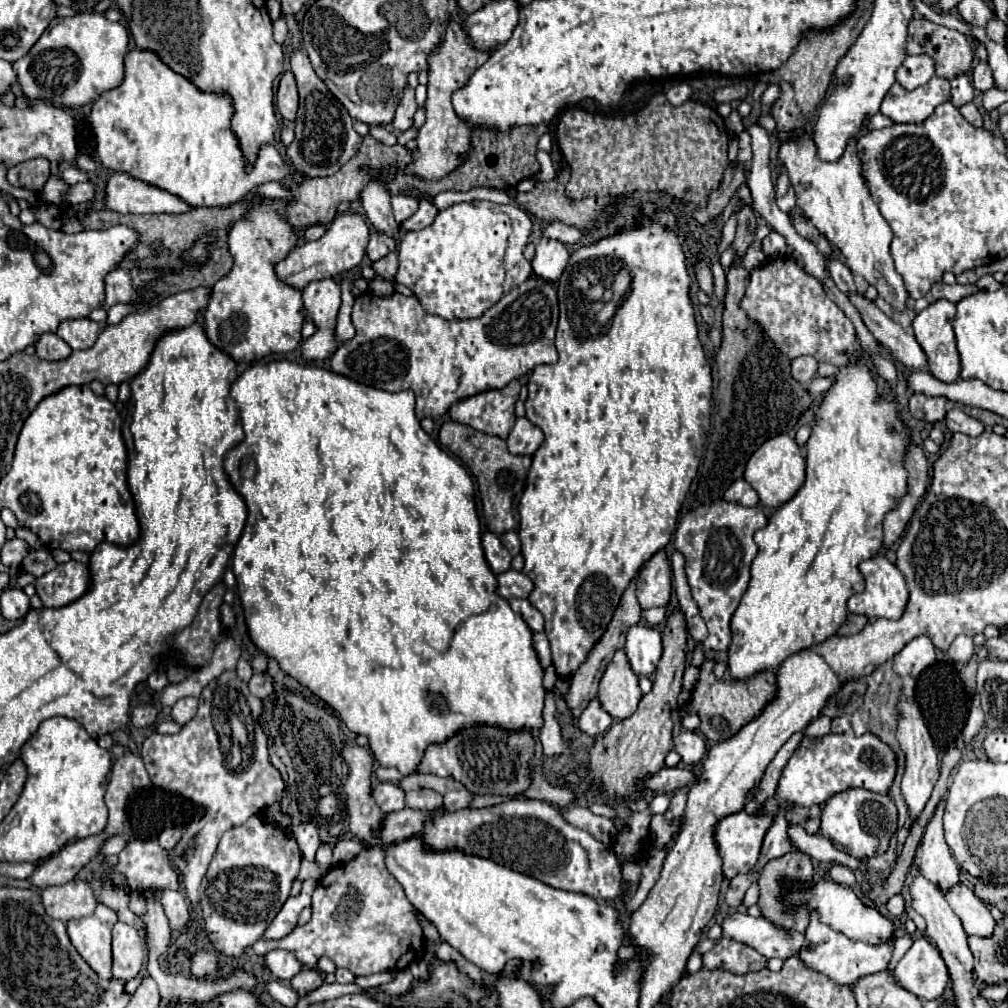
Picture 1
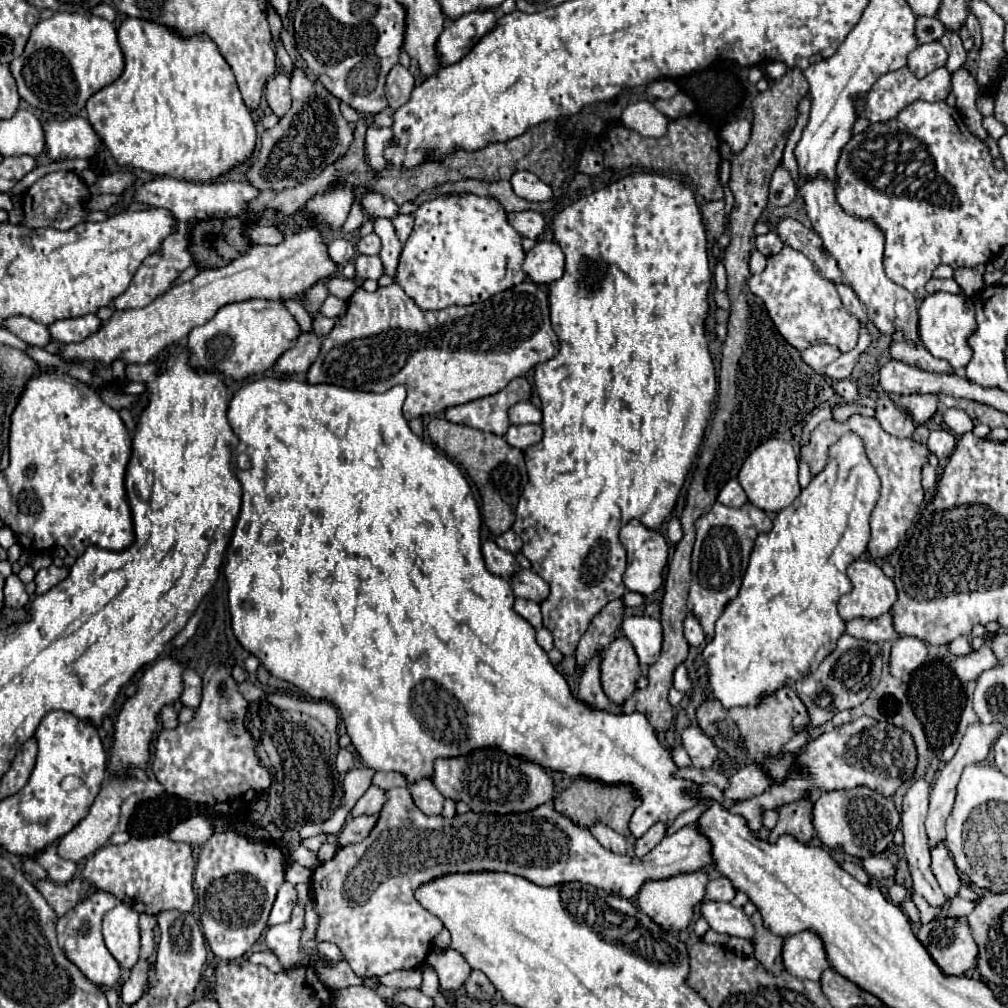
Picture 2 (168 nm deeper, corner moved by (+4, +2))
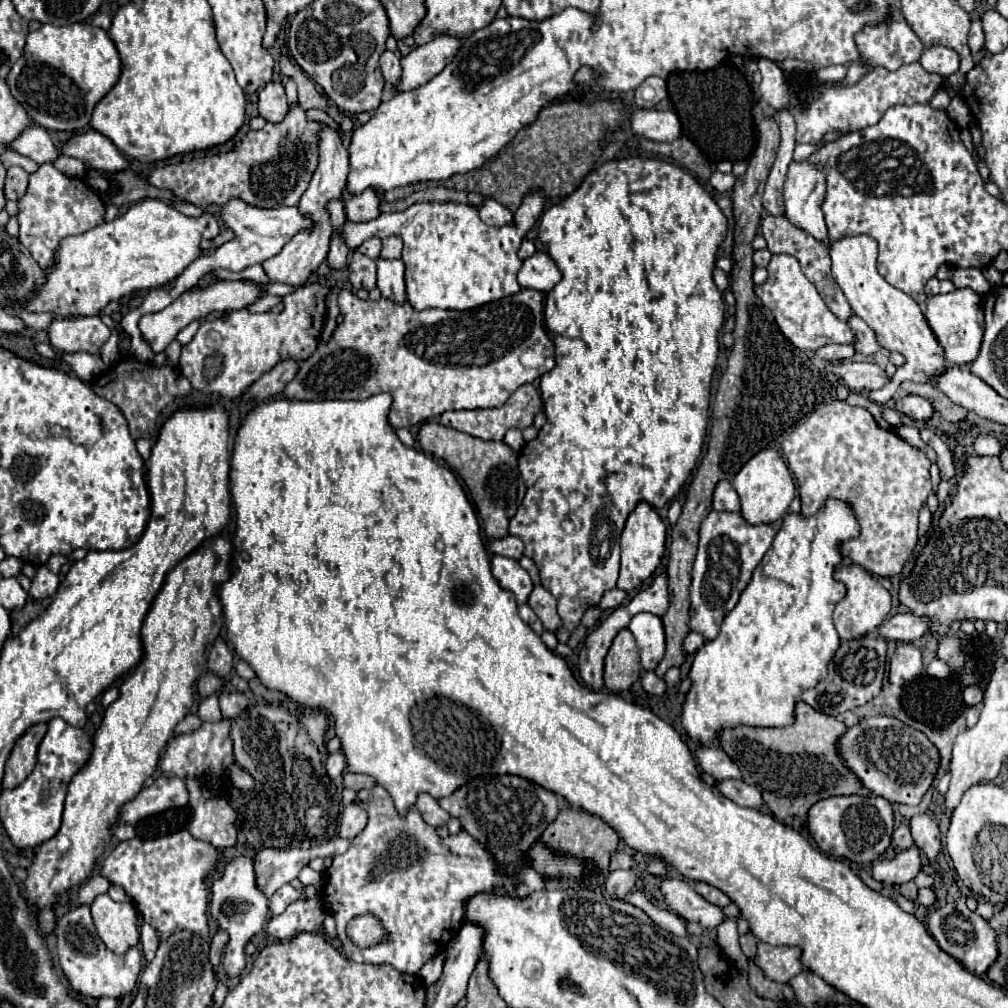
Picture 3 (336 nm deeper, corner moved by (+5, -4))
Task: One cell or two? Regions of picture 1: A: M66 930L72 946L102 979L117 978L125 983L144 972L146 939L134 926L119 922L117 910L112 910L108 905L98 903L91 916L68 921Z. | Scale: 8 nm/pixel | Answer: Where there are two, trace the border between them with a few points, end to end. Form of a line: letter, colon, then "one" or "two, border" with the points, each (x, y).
A: two, border (118, 921), (111, 928), (110, 932), (111, 972), (113, 977)

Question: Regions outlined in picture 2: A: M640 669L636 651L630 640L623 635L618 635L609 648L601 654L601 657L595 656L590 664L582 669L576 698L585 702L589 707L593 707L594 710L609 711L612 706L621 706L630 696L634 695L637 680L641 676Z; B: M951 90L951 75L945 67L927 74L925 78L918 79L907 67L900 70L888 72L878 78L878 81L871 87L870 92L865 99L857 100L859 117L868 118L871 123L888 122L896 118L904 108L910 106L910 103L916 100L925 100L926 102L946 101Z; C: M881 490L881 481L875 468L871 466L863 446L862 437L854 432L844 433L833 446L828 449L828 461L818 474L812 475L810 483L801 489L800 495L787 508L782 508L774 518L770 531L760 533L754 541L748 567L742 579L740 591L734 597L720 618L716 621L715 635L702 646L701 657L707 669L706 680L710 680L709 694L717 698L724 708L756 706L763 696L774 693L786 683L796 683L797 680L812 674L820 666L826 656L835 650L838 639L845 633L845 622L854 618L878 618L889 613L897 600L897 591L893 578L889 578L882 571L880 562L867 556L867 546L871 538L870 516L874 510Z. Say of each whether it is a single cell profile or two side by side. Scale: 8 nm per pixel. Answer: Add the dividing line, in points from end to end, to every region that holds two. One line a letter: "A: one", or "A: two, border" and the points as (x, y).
A: two, border (601, 657), (599, 661), (601, 688), (612, 705)
B: one
C: two, border (866, 556), (857, 557), (846, 568), (852, 587), (837, 602), (837, 612), (845, 621)

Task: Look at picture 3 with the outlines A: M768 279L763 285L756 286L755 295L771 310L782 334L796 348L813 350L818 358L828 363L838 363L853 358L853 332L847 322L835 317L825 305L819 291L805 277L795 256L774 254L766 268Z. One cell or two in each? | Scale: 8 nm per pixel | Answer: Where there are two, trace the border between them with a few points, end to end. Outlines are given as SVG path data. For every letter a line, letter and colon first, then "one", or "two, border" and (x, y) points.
A: two, border (851, 344), (827, 343), (814, 351)

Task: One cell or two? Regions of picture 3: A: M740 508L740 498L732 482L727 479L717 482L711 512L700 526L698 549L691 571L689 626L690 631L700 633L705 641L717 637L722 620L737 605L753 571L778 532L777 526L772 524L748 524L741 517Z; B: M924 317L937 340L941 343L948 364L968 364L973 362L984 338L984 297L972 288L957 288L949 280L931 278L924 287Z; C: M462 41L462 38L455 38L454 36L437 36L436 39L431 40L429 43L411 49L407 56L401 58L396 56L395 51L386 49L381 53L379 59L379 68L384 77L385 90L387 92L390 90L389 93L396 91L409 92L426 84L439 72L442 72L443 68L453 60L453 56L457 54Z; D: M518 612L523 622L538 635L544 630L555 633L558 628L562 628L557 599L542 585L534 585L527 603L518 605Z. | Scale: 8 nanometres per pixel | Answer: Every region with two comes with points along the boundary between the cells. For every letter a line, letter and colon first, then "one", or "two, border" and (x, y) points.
A: two, border (712, 509), (737, 511), (739, 513)
B: two, border (956, 289), (940, 293), (925, 297)
C: two, border (400, 58), (400, 75), (394, 84), (393, 91)
D: two, border (528, 603), (540, 619), (544, 629)

